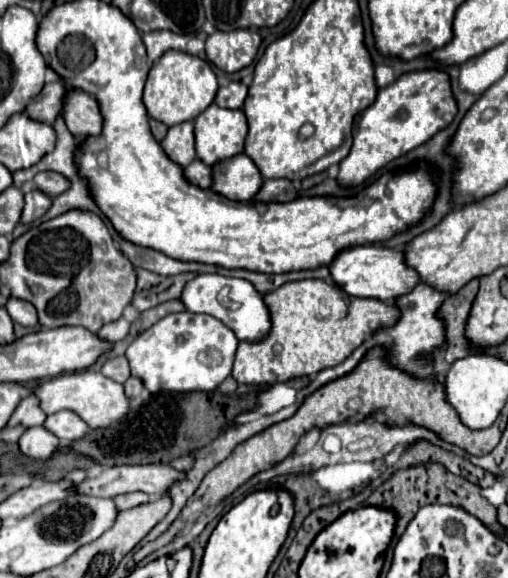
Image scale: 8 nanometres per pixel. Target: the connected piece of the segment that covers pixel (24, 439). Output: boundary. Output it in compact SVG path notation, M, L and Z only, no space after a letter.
M34 426L34 428L28 428L20 436L18 446L20 446L22 454L28 458L48 460L52 456L52 452L58 448L58 438L52 432L44 430L44 426Z

